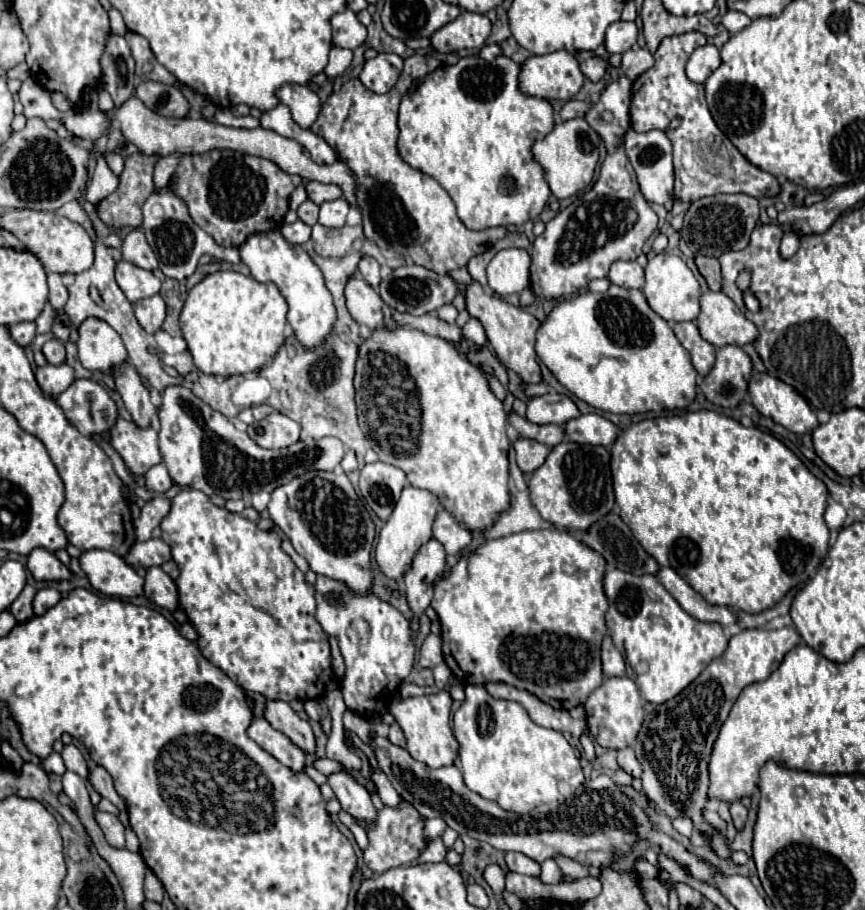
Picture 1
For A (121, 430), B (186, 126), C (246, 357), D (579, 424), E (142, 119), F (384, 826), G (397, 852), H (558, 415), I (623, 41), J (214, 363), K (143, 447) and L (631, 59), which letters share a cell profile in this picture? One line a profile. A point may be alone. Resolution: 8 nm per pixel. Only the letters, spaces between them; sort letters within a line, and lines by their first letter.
A K
B E
C J
D
F G
H
I
L

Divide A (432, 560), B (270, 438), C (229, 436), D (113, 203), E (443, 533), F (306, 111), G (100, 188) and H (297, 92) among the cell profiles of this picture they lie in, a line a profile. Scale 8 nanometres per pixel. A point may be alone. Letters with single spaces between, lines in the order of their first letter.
A
B
C
D
E
F H
G

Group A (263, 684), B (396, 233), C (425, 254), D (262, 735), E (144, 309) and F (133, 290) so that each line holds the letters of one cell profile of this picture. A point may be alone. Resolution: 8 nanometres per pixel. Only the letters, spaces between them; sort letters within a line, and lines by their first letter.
A
B C
D
E
F

